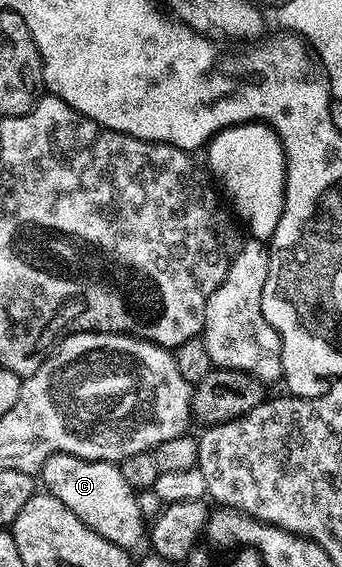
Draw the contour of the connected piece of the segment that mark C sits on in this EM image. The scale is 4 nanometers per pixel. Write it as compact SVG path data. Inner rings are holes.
M64 452L51 456L43 464L41 484L53 498L65 502L85 526L101 534L109 542L128 550L135 550L145 540L145 520L139 509L136 489L121 478L121 468L105 460L82 460ZM43 479L43 480L42 480Z

